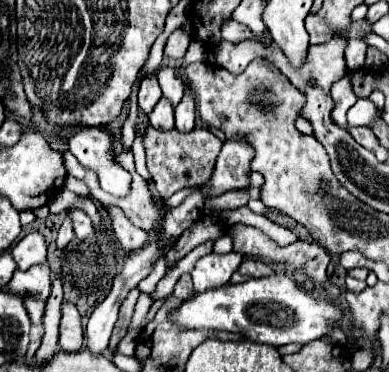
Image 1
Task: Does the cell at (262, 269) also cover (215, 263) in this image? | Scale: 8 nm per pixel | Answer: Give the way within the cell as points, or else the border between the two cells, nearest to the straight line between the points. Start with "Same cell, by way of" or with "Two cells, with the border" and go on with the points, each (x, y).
Two cells, with the border (230, 283), (231, 276), (239, 269), (241, 262), (244, 260), (244, 257)

